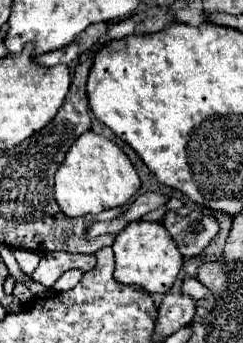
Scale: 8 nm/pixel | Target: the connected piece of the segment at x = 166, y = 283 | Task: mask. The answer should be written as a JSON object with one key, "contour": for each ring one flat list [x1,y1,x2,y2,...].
{"contour":[[143,219,131,221,117,235,113,243,113,253,115,253,115,271,113,271,115,281,121,285,137,285,147,295,169,293,183,267,183,255,179,253,167,229,161,223,151,223]]}

